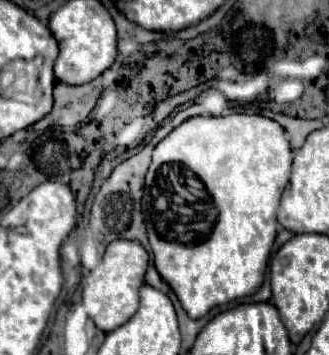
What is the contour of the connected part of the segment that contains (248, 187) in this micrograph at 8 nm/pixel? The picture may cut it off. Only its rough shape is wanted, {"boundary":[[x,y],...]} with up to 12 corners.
{"boundary":[[194,116],[142,212],[190,318],[256,292],[290,180],[282,126]]}

